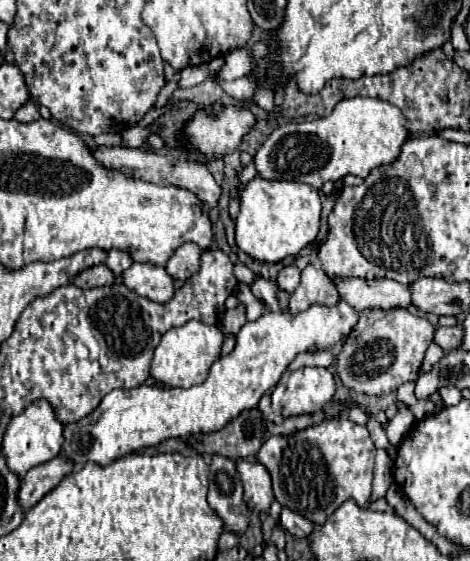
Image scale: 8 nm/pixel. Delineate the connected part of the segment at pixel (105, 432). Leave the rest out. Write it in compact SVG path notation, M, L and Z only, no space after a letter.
M339 301L335 309L313 305L299 315L289 315L287 311L271 313L269 309L265 309L257 321L245 323L241 327L241 331L237 333L235 349L227 357L213 363L209 377L203 383L189 389L155 385L115 389L103 397L93 413L77 423L67 423L63 427L65 441L61 453L77 467L85 465L87 461L105 467L123 455L137 453L145 447L155 447L169 437L217 431L225 427L231 419L235 419L241 411L257 407L261 395L277 385L281 373L295 359L297 353L327 349L329 345L343 341L355 327L357 319L357 311L351 309L351 305L347 305L345 301Z

